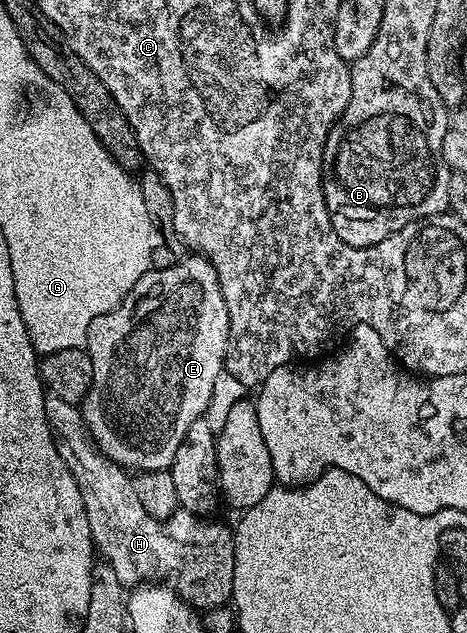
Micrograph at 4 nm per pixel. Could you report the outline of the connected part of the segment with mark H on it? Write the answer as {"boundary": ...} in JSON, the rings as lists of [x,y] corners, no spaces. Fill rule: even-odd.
{"boundary":[[[48,394],[44,403],[57,453],[61,453],[65,469],[69,469],[73,481],[77,481],[77,489],[81,489],[85,517],[89,517],[91,542],[98,558],[111,566],[124,588],[134,589],[154,581],[159,585],[166,584],[186,603],[204,612],[213,607],[228,606],[233,593],[235,564],[232,528],[204,522],[200,516],[182,509],[162,521],[149,517],[145,505],[141,505],[137,493],[133,493],[132,476],[113,460],[106,459],[91,440],[82,410],[53,394]]]}

